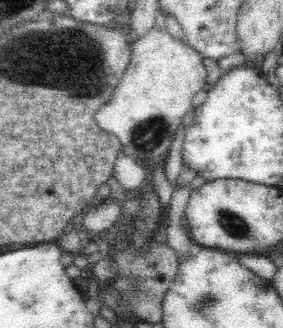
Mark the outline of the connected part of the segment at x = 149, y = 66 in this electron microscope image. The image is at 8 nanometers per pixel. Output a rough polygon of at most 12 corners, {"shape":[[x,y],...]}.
{"shape":[[151,28],[96,125],[137,164],[164,161],[193,97],[195,49]]}

